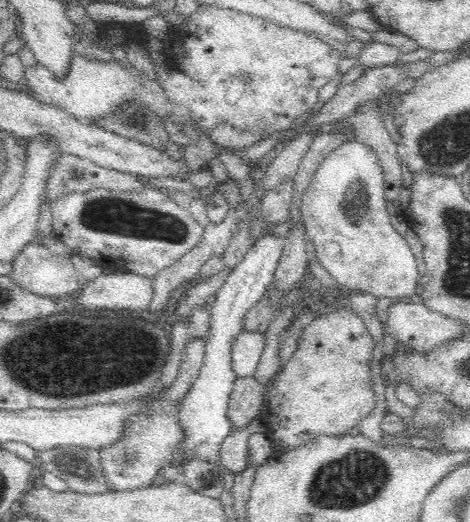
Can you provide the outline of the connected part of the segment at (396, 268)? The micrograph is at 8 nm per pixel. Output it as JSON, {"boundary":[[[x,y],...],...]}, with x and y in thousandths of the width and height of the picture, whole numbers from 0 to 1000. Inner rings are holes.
{"boundary":[[[736,270],[709,285],[685,307],[636,391],[636,414],[670,473],[677,504],[706,527],[715,552],[732,559],[779,557],[802,571],[874,567],[885,573],[885,546],[896,533],[889,504],[864,456],[847,448],[830,425],[836,404],[817,375],[817,326],[791,284],[766,272]]]}

